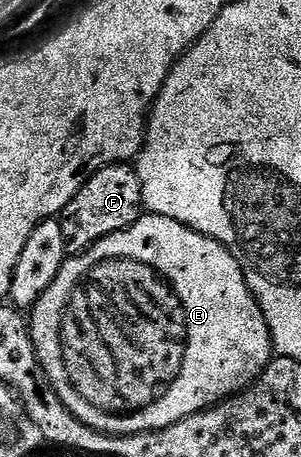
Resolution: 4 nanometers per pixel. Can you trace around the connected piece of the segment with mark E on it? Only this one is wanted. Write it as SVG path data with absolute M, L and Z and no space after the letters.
M144 214L137 222L133 222L133 226L101 238L92 248L86 248L81 253L68 255L53 282L39 299L34 301L32 308L35 309L29 312L31 341L53 390L57 390L64 406L81 422L85 422L85 426L98 432L106 432L109 436L156 432L203 412L212 404L248 388L273 359L271 335L265 322L265 314L261 314L261 306L253 298L237 258L233 258L233 254L225 250L221 242L164 216Z

